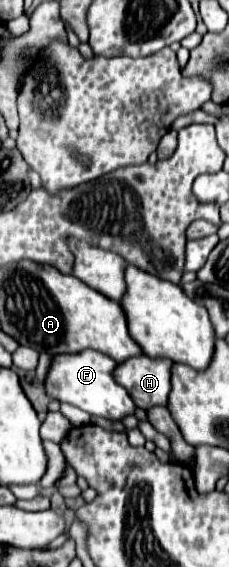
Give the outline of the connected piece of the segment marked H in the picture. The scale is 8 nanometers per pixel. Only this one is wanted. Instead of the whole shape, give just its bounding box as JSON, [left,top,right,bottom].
[114,355,170,409]

